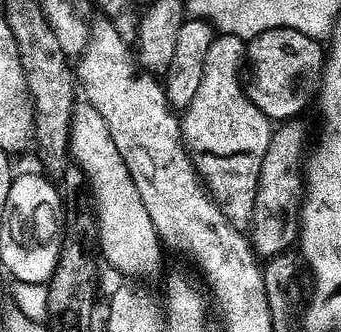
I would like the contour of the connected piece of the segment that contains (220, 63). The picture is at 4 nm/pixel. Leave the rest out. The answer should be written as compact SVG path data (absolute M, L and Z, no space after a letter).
M225 33L222 40L215 45L214 51L210 56L210 63L207 66L207 74L204 82L201 84L197 96L194 101L187 104L186 115L183 114L181 125L184 141L190 141L190 145L198 151L214 151L220 155L230 155L236 151L254 151L258 155L262 155L262 151L266 149L268 143L268 125L263 111L251 101L244 86L244 81L240 79L240 69L245 66L247 60L247 42L235 33Z

